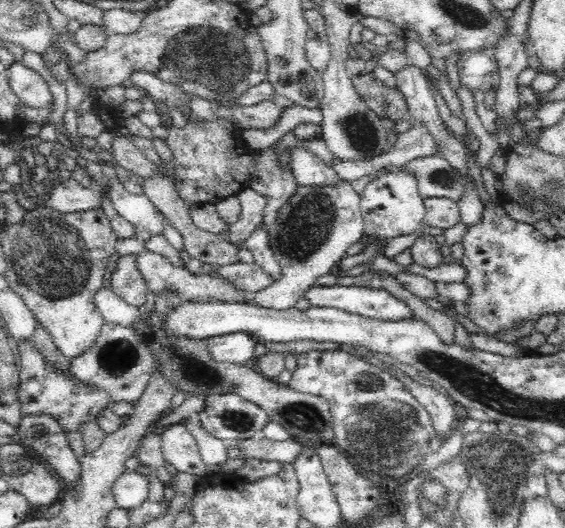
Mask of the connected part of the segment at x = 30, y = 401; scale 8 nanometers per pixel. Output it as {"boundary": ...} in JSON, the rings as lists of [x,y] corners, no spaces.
{"boundary":[[[30,339],[18,342],[20,353],[19,389],[17,390],[22,417],[50,415],[64,432],[78,432],[83,424],[96,422],[98,416],[112,405],[112,397],[102,388],[86,385],[71,371],[58,371],[52,362],[43,358]]]}

